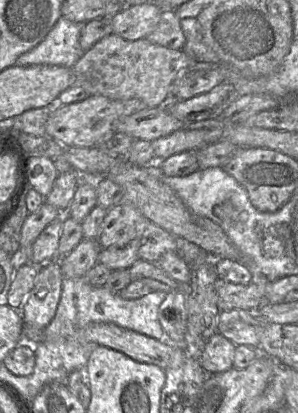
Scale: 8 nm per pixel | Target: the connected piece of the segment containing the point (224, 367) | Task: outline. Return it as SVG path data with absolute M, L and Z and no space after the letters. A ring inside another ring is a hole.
M219 332L207 342L200 358L207 374L225 372L233 367L236 345Z

